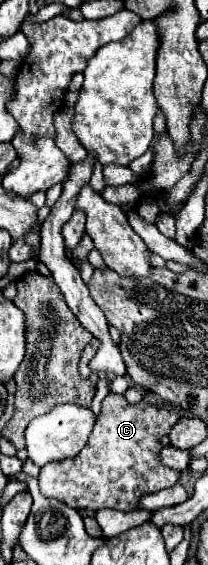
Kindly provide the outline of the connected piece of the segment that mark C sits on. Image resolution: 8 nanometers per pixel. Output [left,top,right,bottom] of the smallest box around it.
[41,393,181,511]

